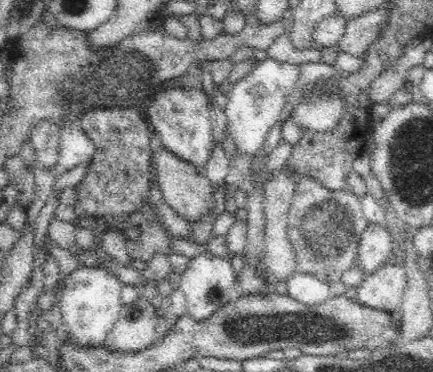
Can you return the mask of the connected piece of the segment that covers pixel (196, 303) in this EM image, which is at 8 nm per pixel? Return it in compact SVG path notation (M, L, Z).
M199 255L189 261L186 270L181 274L181 292L185 296L186 315L197 322L209 319L226 303L235 301L237 295L233 290L235 276L229 258Z

